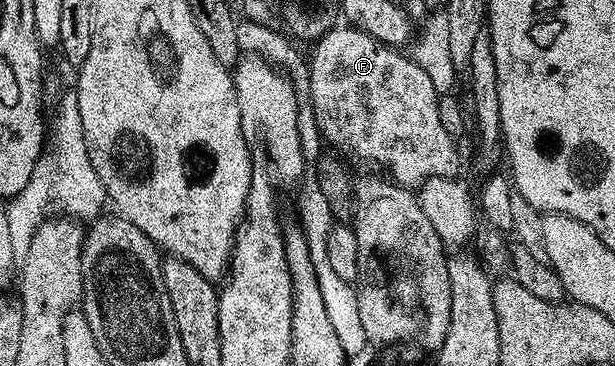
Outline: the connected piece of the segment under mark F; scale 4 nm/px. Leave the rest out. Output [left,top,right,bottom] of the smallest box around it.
[309,24,460,184]

